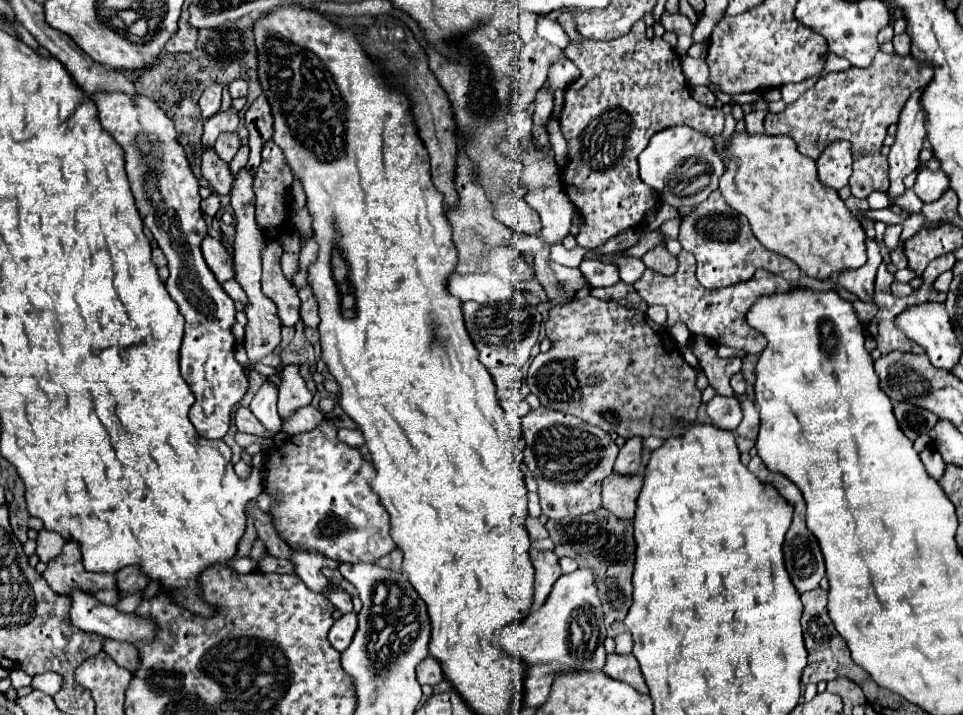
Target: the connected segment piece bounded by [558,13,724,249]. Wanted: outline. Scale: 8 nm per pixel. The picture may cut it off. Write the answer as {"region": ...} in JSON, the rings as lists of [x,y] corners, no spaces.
{"region":[[[562,13],[558,17],[558,23],[570,37],[570,45],[564,49],[564,53],[582,71],[580,77],[564,91],[560,129],[568,141],[570,161],[562,169],[562,185],[576,209],[584,215],[584,223],[580,225],[580,233],[576,237],[578,245],[584,249],[596,249],[602,247],[608,239],[632,227],[640,227],[646,221],[646,215],[660,203],[658,193],[648,187],[638,175],[638,155],[646,149],[650,137],[656,131],[672,125],[688,125],[692,129],[700,129],[710,137],[716,137],[724,129],[724,111],[716,107],[704,107],[702,103],[692,99],[678,53],[662,37],[648,39],[646,23],[642,19],[636,21],[626,35],[612,41],[592,41],[582,37],[576,29],[574,15],[570,13]]]}

